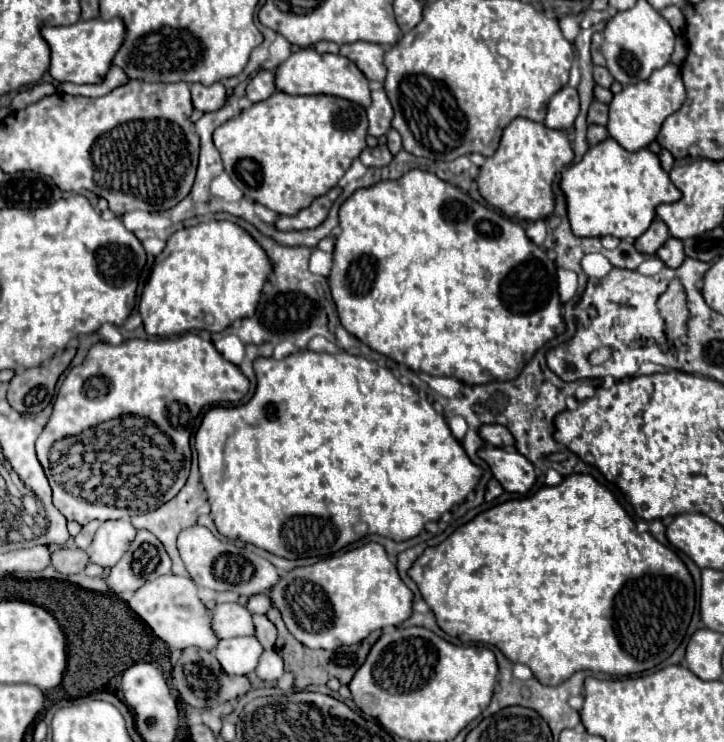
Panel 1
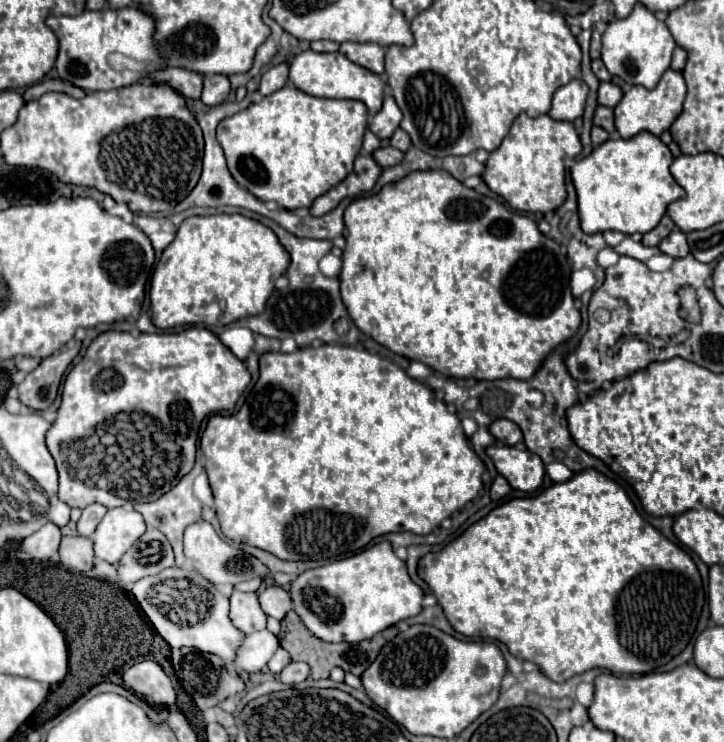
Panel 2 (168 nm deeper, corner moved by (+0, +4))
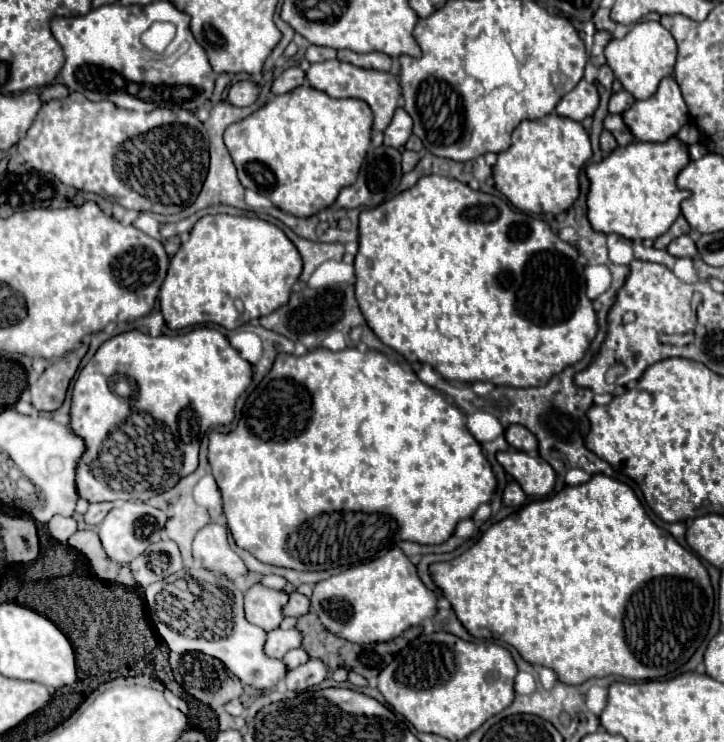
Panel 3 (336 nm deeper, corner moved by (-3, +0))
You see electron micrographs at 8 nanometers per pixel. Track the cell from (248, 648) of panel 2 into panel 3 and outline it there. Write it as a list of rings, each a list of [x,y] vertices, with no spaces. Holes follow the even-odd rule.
[[[276,628],[276,630],[268,632],[268,640],[266,640],[264,650],[272,658],[282,658],[288,650],[294,650],[300,646],[302,646],[302,636],[296,628],[290,628],[290,630]]]

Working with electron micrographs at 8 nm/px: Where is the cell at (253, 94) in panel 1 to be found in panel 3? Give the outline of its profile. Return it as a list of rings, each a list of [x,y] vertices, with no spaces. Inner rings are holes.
[[[294,66],[294,68],[284,70],[284,72],[274,80],[274,84],[272,84],[272,92],[274,92],[274,94],[286,94],[286,92],[290,92],[290,90],[302,86],[304,82],[306,82],[306,74],[304,74],[304,70],[298,68],[298,66]]]

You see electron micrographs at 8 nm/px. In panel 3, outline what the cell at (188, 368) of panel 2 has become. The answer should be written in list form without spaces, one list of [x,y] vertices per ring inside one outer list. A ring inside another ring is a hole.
[[[198,326],[186,333],[176,334],[175,336],[159,335],[154,338],[150,334],[144,334],[140,330],[130,330],[118,334],[110,340],[106,340],[100,350],[94,354],[94,358],[80,370],[76,382],[74,382],[74,390],[72,390],[72,410],[70,410],[70,426],[72,430],[82,436],[86,440],[86,454],[82,458],[82,462],[78,464],[78,472],[76,472],[76,484],[78,484],[78,494],[80,498],[86,498],[88,502],[104,502],[104,500],[142,500],[146,502],[148,498],[170,490],[180,478],[192,474],[198,468],[198,444],[200,438],[204,436],[204,432],[210,426],[226,426],[234,420],[234,404],[240,398],[240,395],[250,384],[252,380],[252,364],[248,364],[244,358],[240,358],[240,354],[230,346],[228,338],[224,334],[220,334],[218,330],[209,326]]]

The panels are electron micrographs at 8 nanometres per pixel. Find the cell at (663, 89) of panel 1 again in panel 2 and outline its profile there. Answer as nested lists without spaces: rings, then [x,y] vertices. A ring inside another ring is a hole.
[[[669,68],[659,84],[655,88],[643,88],[643,86],[631,86],[621,102],[615,106],[615,128],[617,132],[621,134],[621,138],[633,138],[641,132],[649,132],[653,136],[659,136],[661,132],[669,130],[671,122],[679,116],[681,112],[681,106],[683,106],[683,100],[685,100],[685,92],[687,92],[687,86],[685,86],[685,80],[683,80],[683,74],[679,70],[673,70]]]

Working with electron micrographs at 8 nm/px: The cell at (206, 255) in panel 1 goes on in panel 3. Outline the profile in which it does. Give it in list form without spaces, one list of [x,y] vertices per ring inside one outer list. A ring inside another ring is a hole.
[[[232,214],[202,216],[194,224],[190,238],[180,246],[180,250],[170,260],[170,268],[158,296],[160,310],[166,320],[166,326],[172,330],[208,322],[234,330],[254,318],[266,316],[276,308],[284,306],[288,302],[288,296],[292,294],[292,286],[298,282],[300,272],[302,272],[300,252],[278,226],[248,216],[232,216]]]

